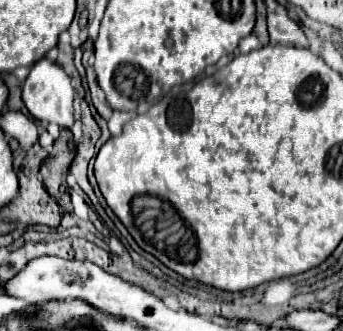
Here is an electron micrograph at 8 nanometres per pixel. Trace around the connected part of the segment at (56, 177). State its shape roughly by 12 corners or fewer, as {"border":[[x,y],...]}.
{"border":[[61,130],[41,164],[47,192],[69,208],[65,178],[75,158],[71,130]]}

